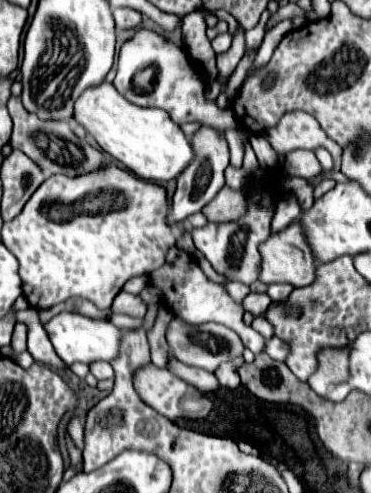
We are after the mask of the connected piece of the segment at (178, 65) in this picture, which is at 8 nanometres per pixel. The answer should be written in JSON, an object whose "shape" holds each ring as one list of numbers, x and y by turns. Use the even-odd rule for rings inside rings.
{"shape":[[138,27,132,35,132,39,124,41,120,53,118,53,118,73,114,79,114,87,120,91,120,95,124,99,128,99,134,105,142,105,142,107,156,107,156,109,164,109,170,119,178,125,182,123,204,123,204,125,212,125,218,129,236,129,238,127,238,119,234,115,234,111,226,111,220,109,216,105,216,101,206,99,206,83,202,79,200,69,194,67,196,61,192,61,188,57,188,53,184,49,180,49,176,43,168,41,164,35,158,35,152,29,144,29],[146,67,156,67,156,85,150,93,138,93,134,89,134,75]]}

